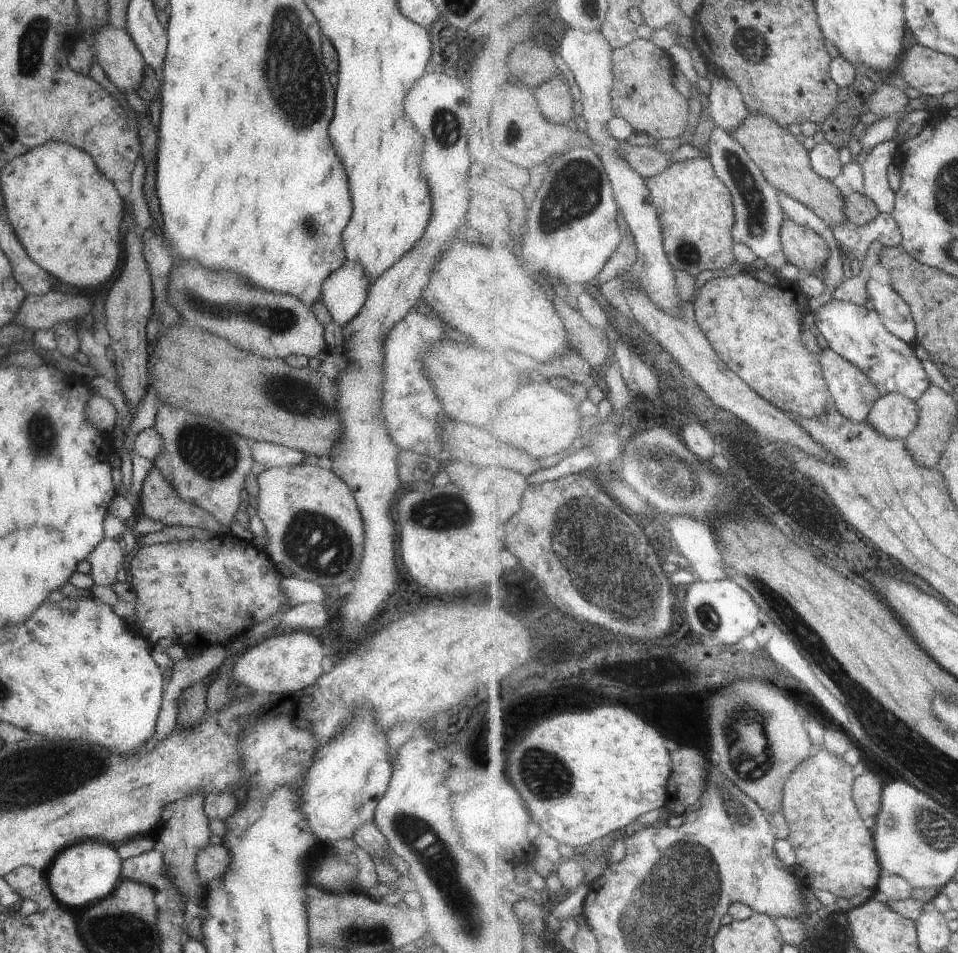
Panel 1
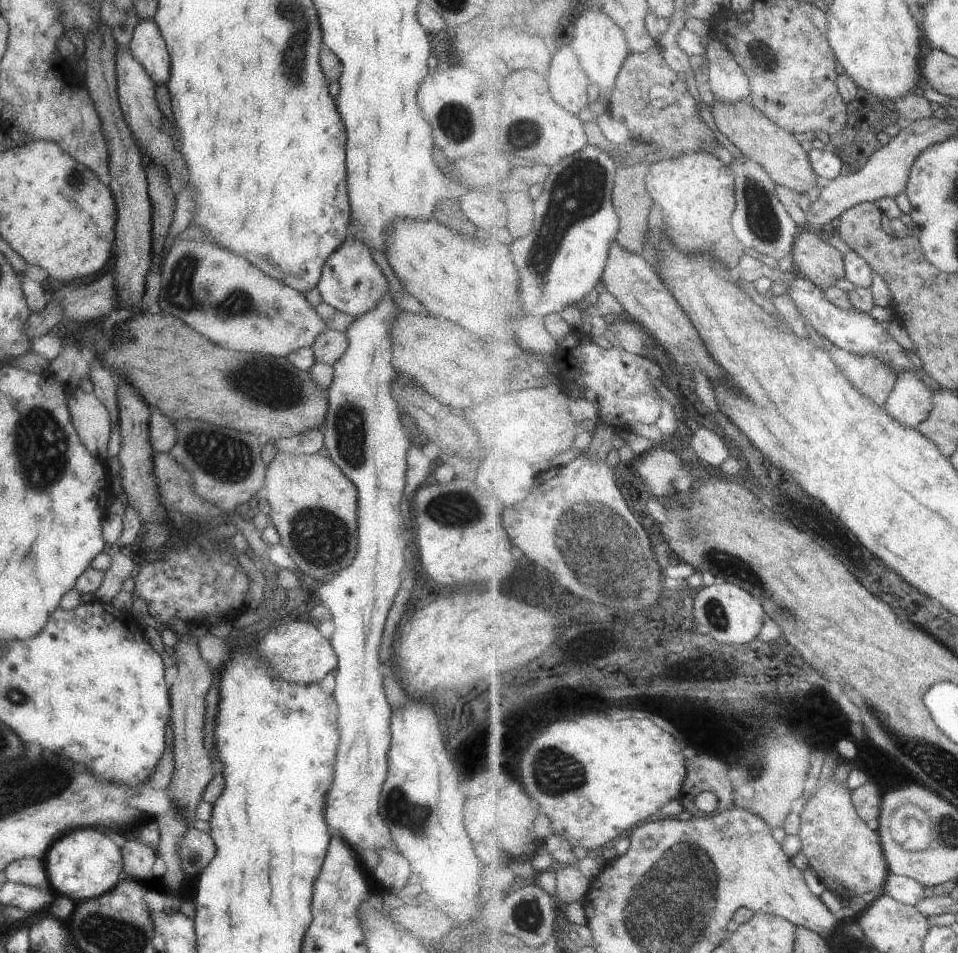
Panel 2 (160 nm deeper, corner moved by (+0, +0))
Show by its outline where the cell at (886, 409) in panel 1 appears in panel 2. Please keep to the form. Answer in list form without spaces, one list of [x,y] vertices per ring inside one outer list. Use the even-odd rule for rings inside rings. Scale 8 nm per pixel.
[[[903,372],[889,394],[885,408],[897,422],[917,428],[933,412],[933,392],[921,376]]]

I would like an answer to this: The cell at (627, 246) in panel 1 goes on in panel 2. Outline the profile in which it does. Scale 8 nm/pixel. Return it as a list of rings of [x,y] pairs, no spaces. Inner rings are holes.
[[[639,164],[619,167],[614,189],[614,208],[620,218],[620,234],[616,242],[619,242],[625,250],[641,256],[647,255],[648,252],[647,228],[649,228],[649,222],[647,220],[649,220],[649,212],[651,212],[651,206],[653,206],[645,186],[648,168]]]

